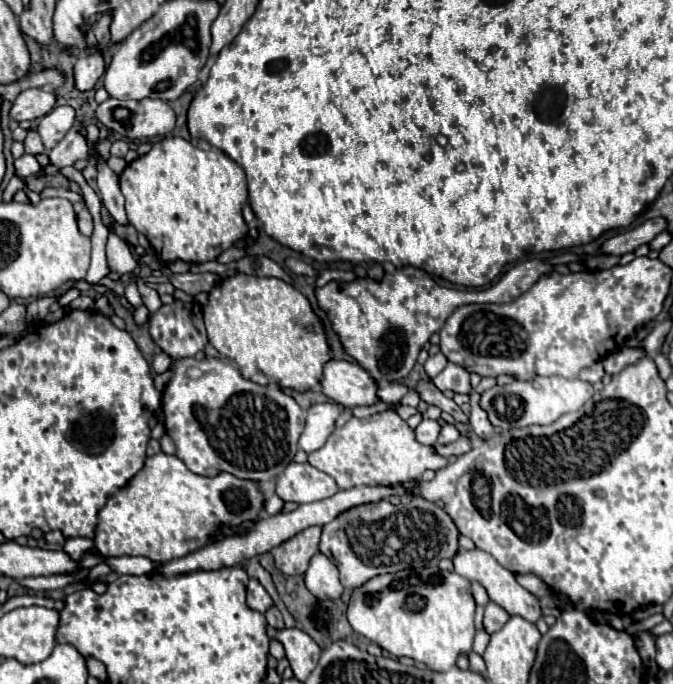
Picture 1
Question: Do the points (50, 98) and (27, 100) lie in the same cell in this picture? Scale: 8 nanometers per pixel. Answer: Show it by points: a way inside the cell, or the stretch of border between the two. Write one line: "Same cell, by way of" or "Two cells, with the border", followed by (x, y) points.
Same cell, by way of (38, 103)

